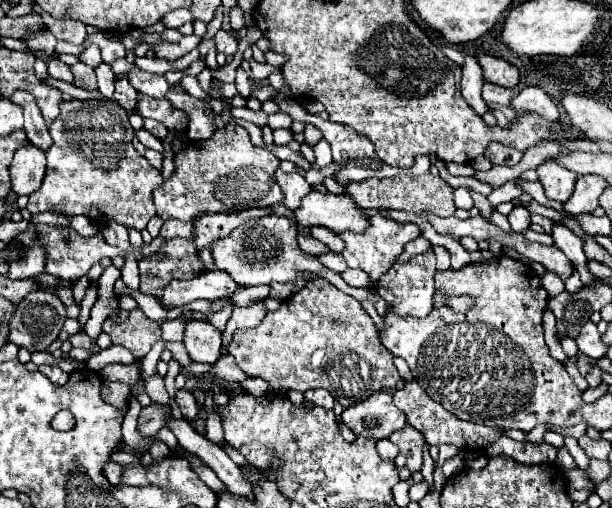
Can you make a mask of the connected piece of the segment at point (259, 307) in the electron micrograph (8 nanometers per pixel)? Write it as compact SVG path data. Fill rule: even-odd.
M257 301L251 307L235 307L231 319L227 321L227 327L223 331L223 345L229 343L229 339L233 337L235 329L243 329L243 327L257 327L257 323L261 323L261 319L265 317L265 307L261 301Z

